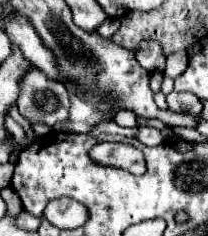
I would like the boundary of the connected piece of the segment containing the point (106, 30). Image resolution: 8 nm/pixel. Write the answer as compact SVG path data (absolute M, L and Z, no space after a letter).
M107 18L97 29L97 33L102 37L109 38L120 27L118 19Z

